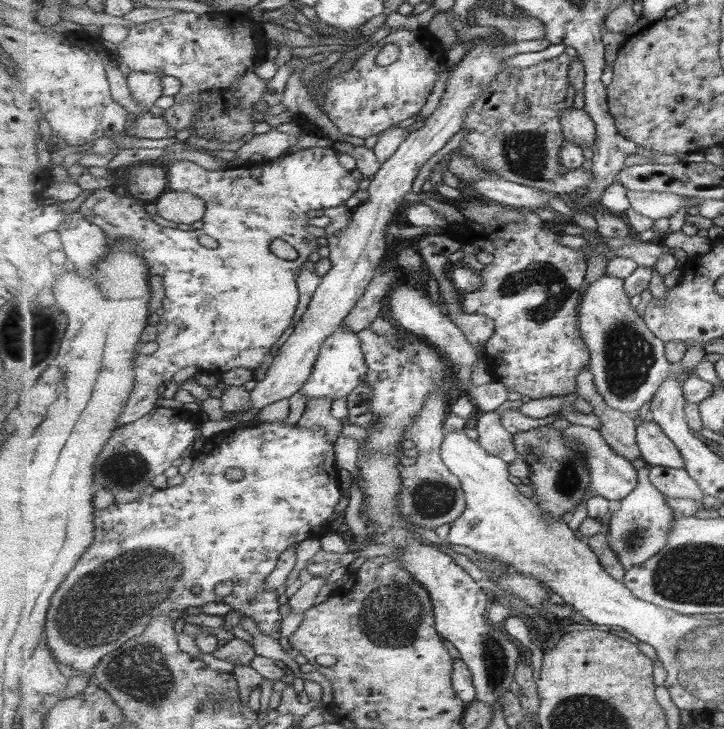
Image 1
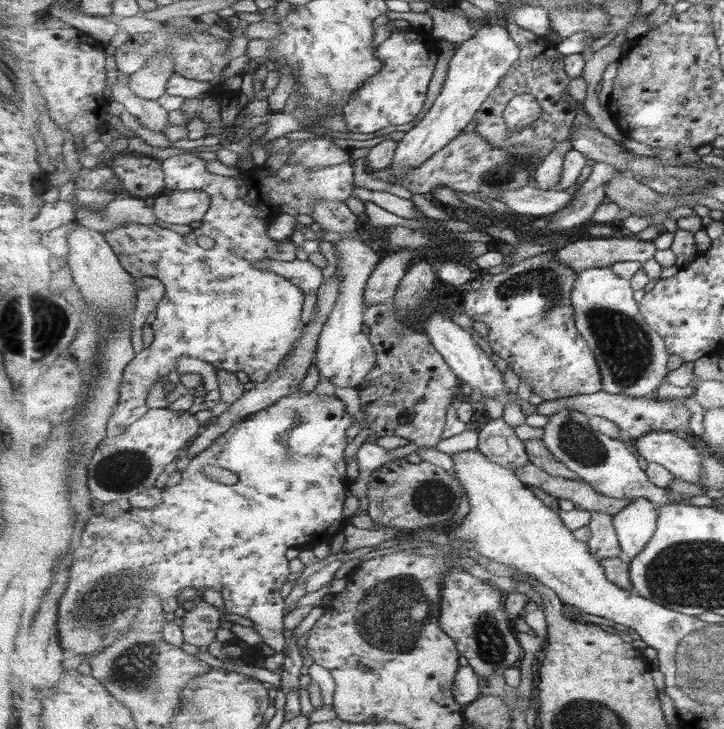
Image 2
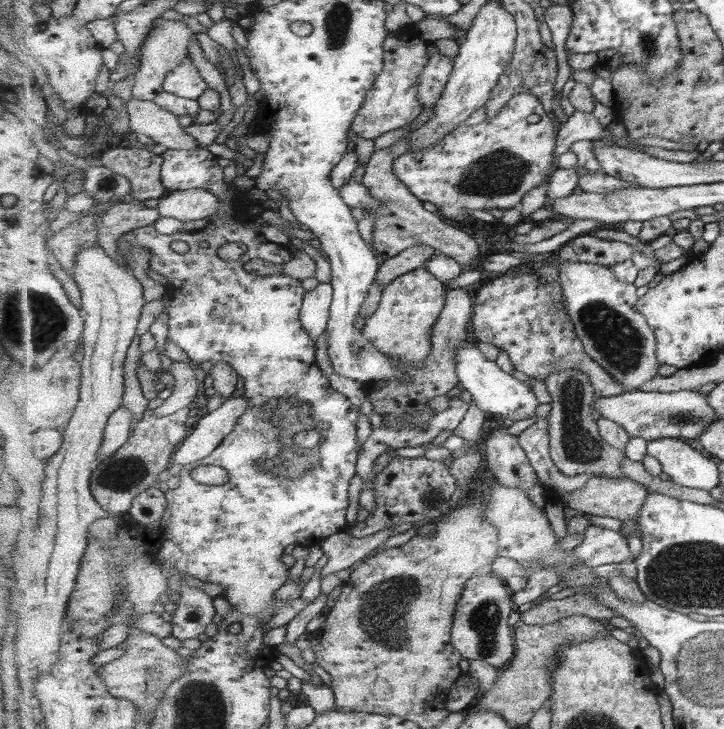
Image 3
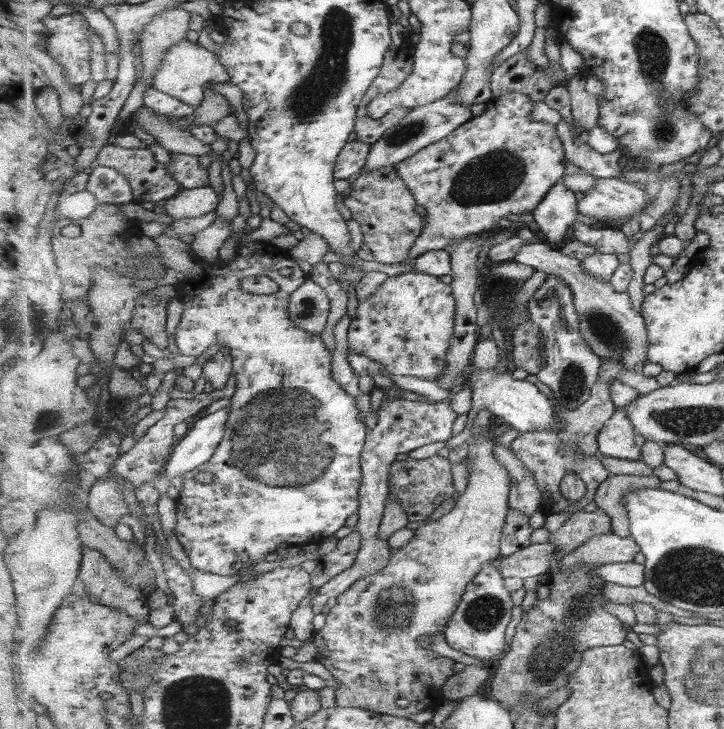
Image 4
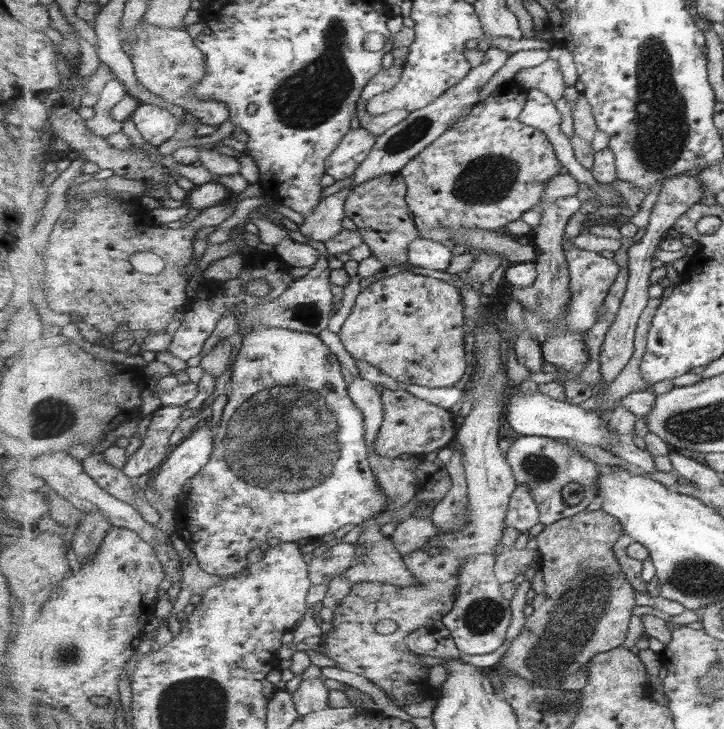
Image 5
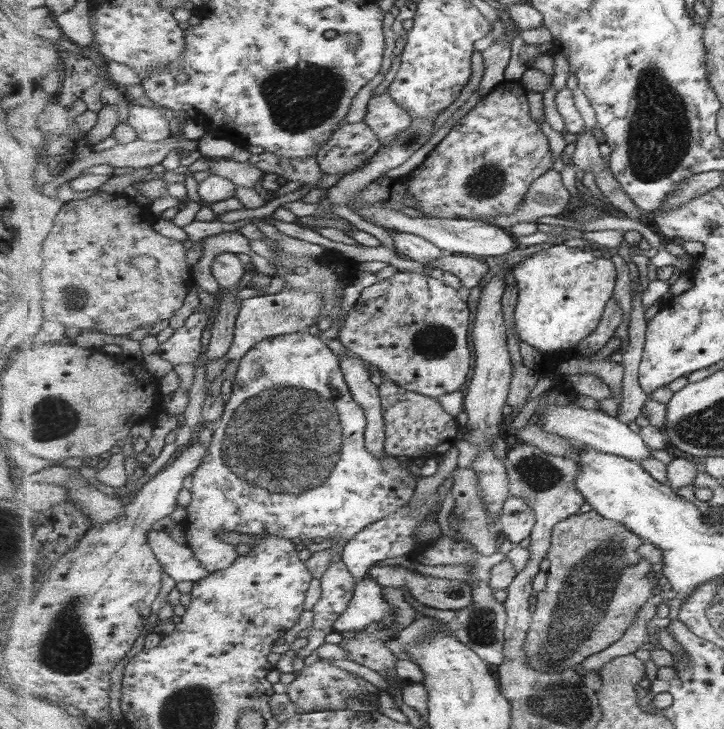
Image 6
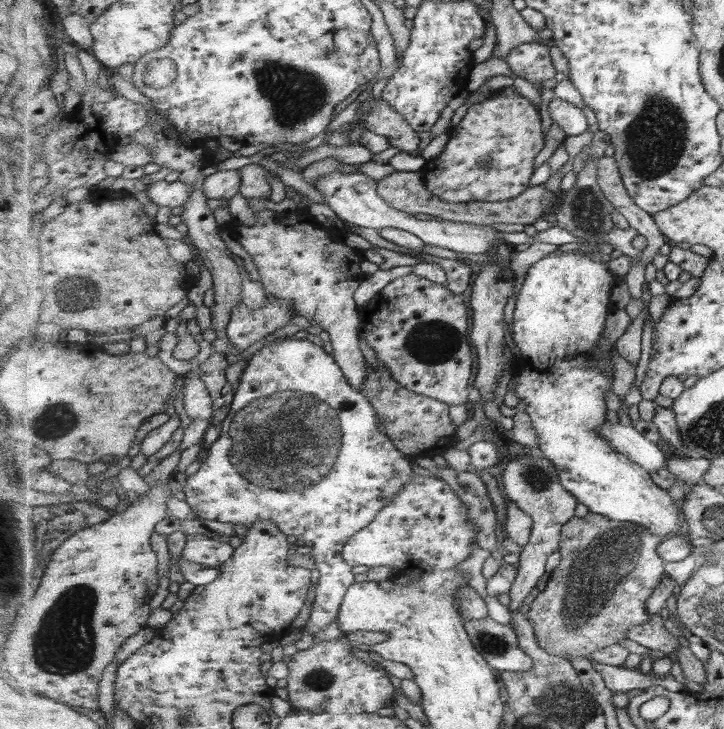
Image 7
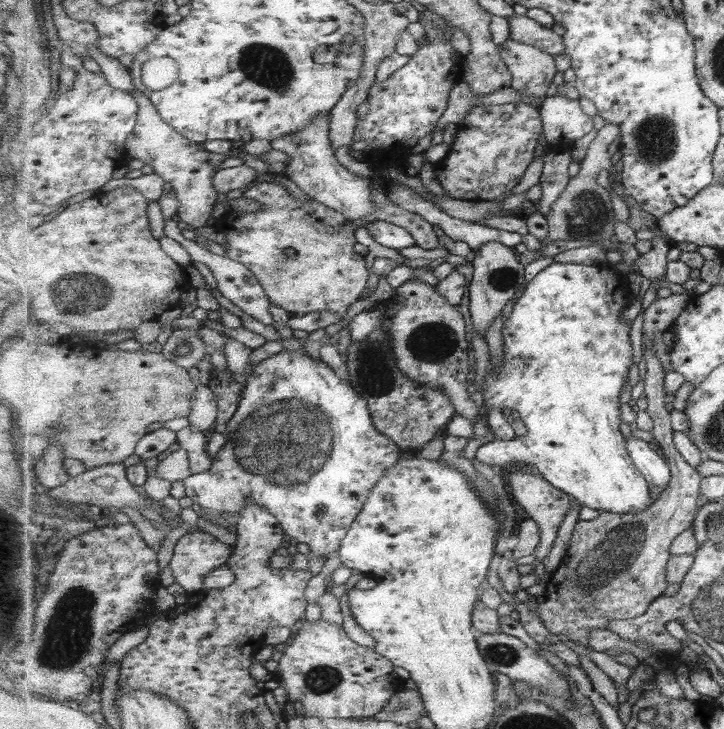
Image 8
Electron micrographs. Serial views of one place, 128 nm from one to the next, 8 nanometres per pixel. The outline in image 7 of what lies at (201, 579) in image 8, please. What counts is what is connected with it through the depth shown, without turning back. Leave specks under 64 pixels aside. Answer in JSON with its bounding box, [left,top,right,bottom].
[183,535,235,569]

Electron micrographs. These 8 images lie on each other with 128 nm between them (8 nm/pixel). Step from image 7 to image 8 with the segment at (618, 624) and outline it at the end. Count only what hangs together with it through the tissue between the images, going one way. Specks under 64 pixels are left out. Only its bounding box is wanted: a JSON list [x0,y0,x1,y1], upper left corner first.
[538,294,704,648]

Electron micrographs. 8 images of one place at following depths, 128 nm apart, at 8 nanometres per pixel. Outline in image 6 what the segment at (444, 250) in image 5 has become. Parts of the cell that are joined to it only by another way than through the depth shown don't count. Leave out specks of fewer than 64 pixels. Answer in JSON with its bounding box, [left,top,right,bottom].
[393,231,446,265]

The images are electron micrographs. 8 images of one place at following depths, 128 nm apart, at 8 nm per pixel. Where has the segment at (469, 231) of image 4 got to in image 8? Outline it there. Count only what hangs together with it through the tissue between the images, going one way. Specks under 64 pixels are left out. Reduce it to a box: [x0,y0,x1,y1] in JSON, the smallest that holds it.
[433,101,544,201]

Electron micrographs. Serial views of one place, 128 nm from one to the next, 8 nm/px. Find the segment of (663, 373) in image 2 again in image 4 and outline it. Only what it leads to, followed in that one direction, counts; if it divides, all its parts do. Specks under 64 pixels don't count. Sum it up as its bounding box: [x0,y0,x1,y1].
[514,242,649,371]

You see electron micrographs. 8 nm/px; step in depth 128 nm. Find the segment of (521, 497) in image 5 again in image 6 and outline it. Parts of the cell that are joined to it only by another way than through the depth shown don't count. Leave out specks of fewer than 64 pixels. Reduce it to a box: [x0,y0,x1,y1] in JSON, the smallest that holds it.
[500,495,537,545]

